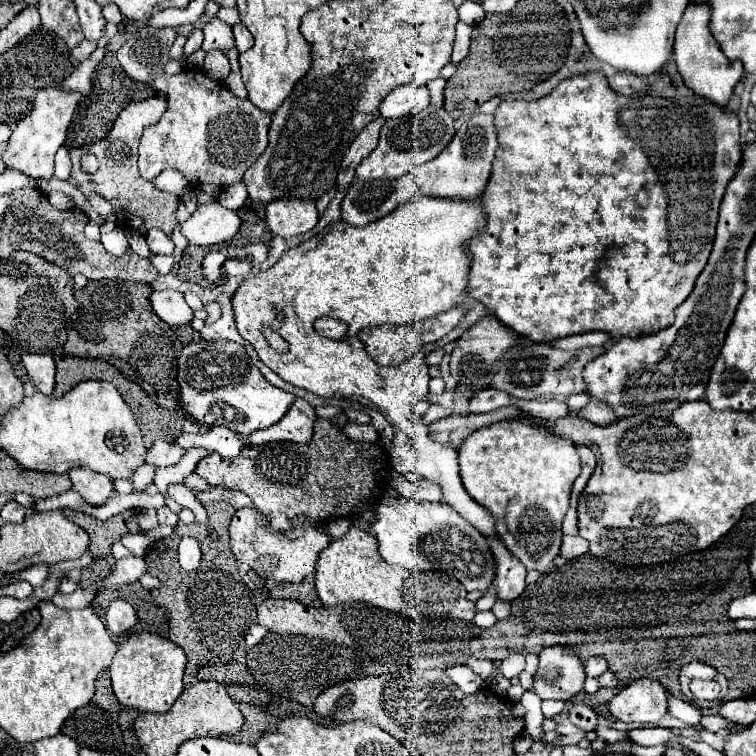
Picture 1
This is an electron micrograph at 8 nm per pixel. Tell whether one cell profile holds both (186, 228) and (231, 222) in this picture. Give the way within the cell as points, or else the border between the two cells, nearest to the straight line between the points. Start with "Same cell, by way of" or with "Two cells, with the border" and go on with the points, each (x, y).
Same cell, by way of (190, 228)

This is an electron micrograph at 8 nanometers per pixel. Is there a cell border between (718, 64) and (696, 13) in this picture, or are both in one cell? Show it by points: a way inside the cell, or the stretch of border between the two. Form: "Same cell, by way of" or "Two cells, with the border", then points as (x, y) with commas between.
Same cell, by way of (693, 45)

